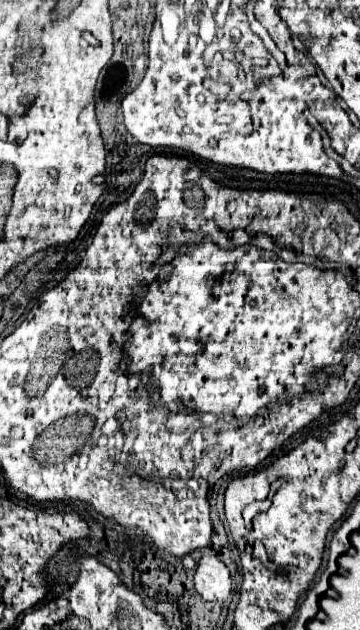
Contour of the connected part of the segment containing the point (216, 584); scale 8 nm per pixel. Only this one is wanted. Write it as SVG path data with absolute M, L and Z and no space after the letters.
M203 555L195 571L195 589L205 601L223 603L231 593L229 569L217 557Z

